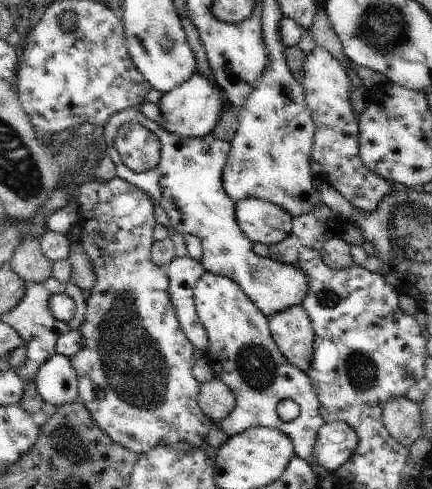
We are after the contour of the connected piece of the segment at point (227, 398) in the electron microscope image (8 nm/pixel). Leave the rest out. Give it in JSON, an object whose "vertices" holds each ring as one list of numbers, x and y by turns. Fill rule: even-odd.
{"vertices":[[214,378,209,383,201,385,197,403,202,412,209,416,216,425,224,420,231,410,234,410,235,394,226,383]]}

